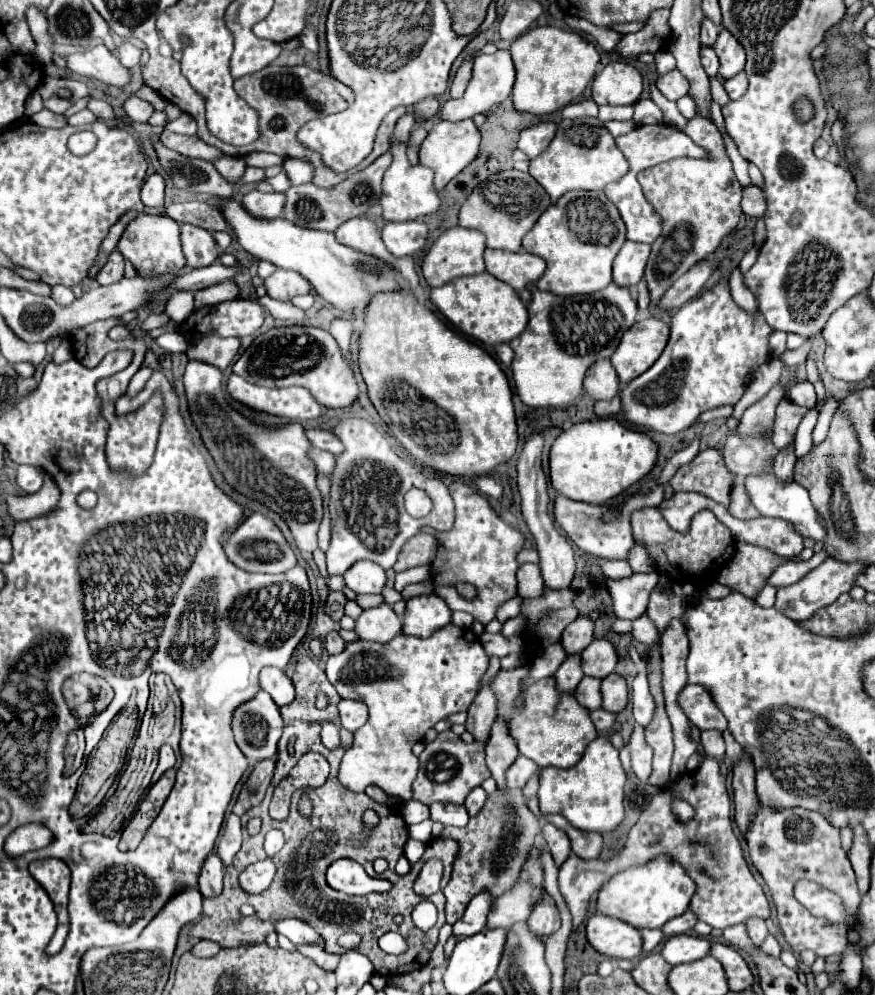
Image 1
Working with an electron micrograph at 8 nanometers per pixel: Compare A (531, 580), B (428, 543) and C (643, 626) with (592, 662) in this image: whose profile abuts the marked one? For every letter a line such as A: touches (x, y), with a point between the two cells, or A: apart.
A: apart
B: apart
C: apart

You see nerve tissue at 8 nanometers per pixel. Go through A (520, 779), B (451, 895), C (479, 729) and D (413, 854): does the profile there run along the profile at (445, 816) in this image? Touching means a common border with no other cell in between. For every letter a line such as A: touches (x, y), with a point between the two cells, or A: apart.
A: apart
B: touches (458, 826)
C: apart
D: apart

